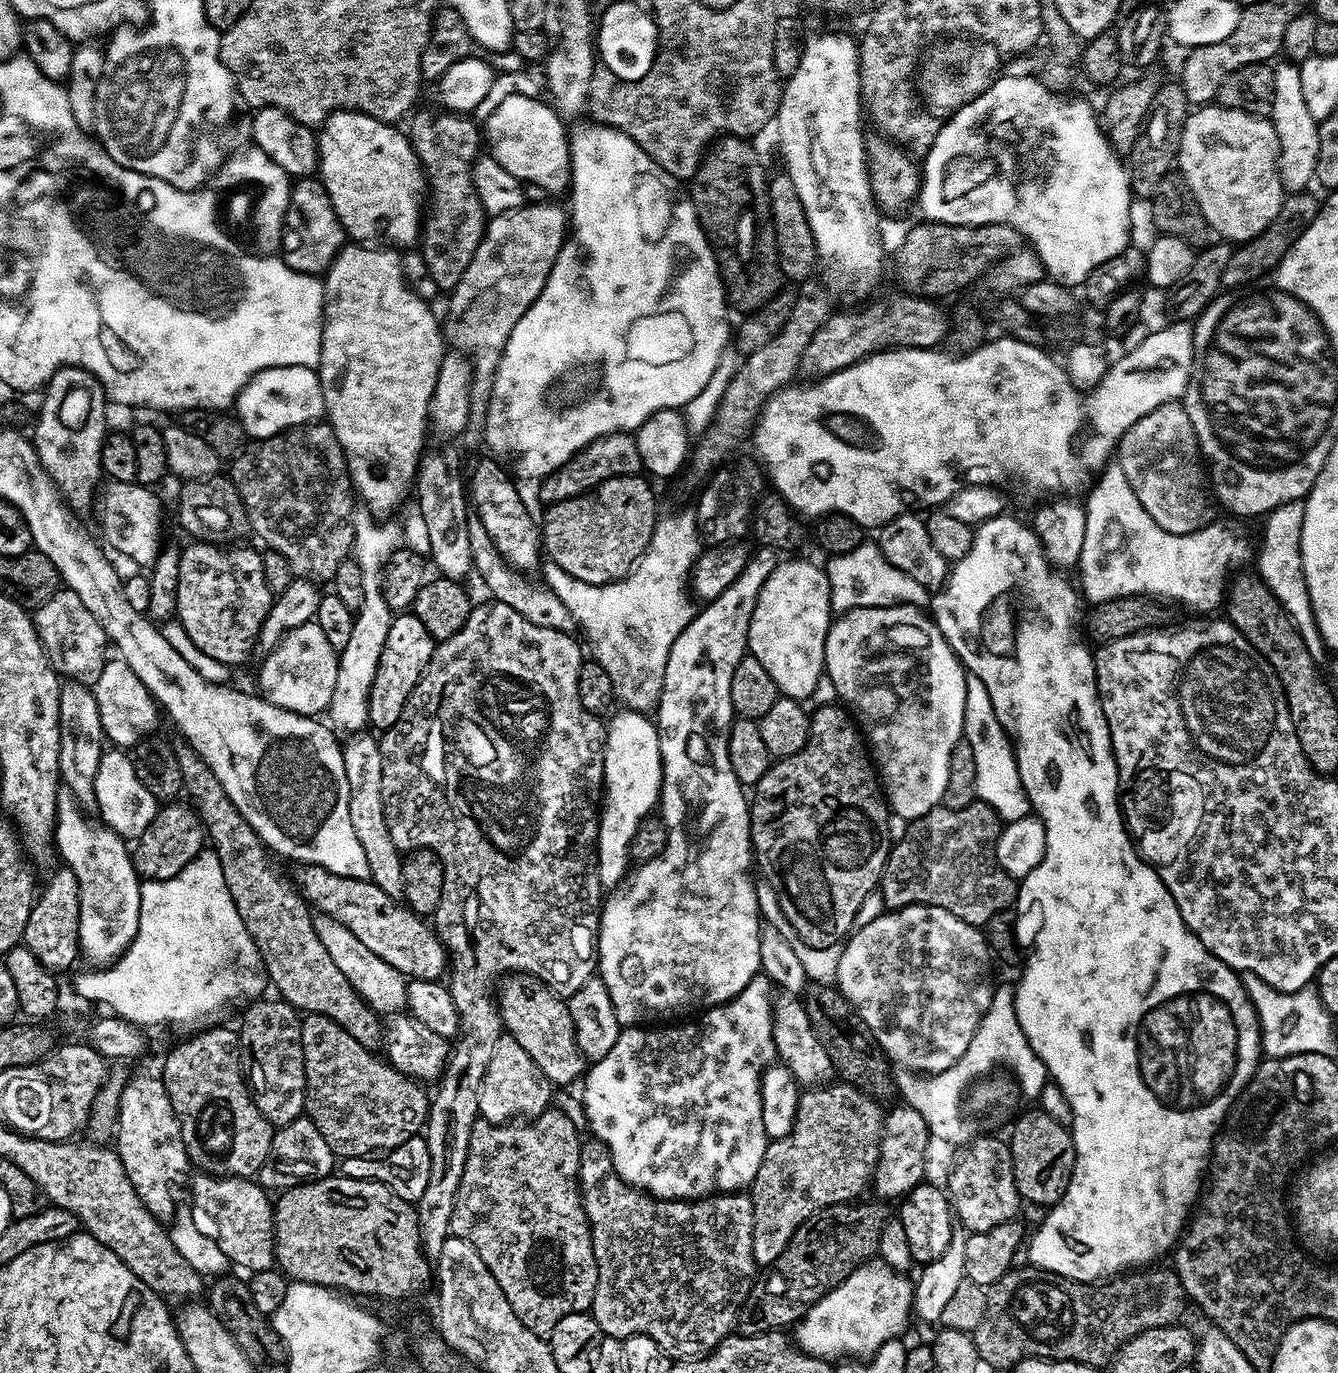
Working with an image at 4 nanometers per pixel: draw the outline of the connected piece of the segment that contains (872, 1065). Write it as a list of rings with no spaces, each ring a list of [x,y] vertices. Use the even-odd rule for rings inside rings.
[[[809,983],[802,992],[802,999],[806,1006],[806,1014],[810,1014],[810,1022],[814,1026],[814,1030],[818,1034],[818,1042],[822,1042],[822,1046],[826,1046],[826,1054],[830,1054],[830,1062],[834,1069],[835,1075],[839,1077],[845,1084],[852,1084],[856,1088],[860,1088],[867,1096],[872,1096],[876,1101],[887,1102],[897,1095],[895,1078],[893,1076],[893,1065],[887,1056],[880,1049],[879,1044],[873,1042],[863,1031],[852,1032],[852,1028],[848,1024],[843,1024],[840,1020],[857,1019],[856,1011],[852,1008],[852,1003],[840,993],[840,989],[828,984]]]

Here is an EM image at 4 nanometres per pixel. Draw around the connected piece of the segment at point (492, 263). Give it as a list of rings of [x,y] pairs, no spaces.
[[[548,202],[525,203],[520,208],[512,211],[502,212],[491,217],[484,229],[484,236],[475,250],[474,256],[470,260],[470,265],[466,266],[466,271],[462,274],[462,279],[458,286],[452,288],[448,299],[448,324],[444,326],[447,339],[459,351],[468,353],[472,362],[473,378],[470,386],[470,416],[467,424],[460,435],[468,448],[480,446],[483,443],[485,430],[486,410],[489,406],[489,399],[492,396],[493,374],[497,370],[497,364],[501,358],[501,350],[505,348],[506,340],[510,336],[510,331],[522,315],[538,298],[542,292],[546,278],[549,277],[550,270],[560,253],[561,246],[568,234],[568,214],[567,211],[556,204]]]

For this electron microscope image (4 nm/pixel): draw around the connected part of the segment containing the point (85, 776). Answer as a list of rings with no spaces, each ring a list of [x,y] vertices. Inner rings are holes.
[[[65,679],[59,690],[59,770],[61,783],[79,807],[92,812],[96,809],[94,778],[97,777],[98,762],[104,751],[104,727],[98,714],[95,691],[77,680]]]

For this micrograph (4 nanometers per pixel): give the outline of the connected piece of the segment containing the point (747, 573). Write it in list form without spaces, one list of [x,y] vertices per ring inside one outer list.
[[[749,562],[742,572],[730,582],[730,586],[726,586],[726,590],[722,590],[722,594],[718,594],[713,600],[707,601],[703,605],[704,609],[701,612],[699,609],[693,615],[692,621],[680,631],[678,638],[672,644],[670,658],[666,662],[664,685],[660,691],[660,703],[654,709],[654,719],[656,728],[660,731],[661,766],[664,768],[664,777],[660,780],[658,808],[668,808],[668,812],[676,814],[676,928],[672,926],[672,930],[668,928],[668,932],[664,932],[666,924],[660,922],[660,918],[664,918],[664,916],[656,914],[654,902],[652,902],[650,892],[648,892],[650,878],[658,880],[658,864],[654,864],[654,857],[650,857],[649,860],[635,865],[634,870],[644,870],[642,876],[639,876],[634,870],[629,871],[626,876],[626,883],[623,886],[613,887],[607,893],[606,899],[603,901],[602,907],[598,912],[598,927],[594,933],[596,941],[594,955],[598,965],[600,981],[604,983],[606,990],[610,994],[610,1002],[614,1002],[614,1014],[621,1026],[639,1025],[643,1021],[640,1019],[643,1018],[644,1012],[676,1012],[679,1008],[697,1007],[696,1009],[699,1009],[701,1006],[724,1004],[727,1000],[733,1000],[752,981],[753,977],[761,971],[759,960],[759,932],[762,925],[762,919],[760,919],[760,900],[756,897],[756,888],[752,885],[751,874],[748,873],[748,867],[751,869],[754,864],[750,800],[746,795],[745,785],[738,782],[738,778],[730,766],[728,731],[732,728],[734,719],[732,703],[730,702],[730,678],[734,678],[734,666],[738,666],[740,659],[746,655],[748,623],[752,617],[752,610],[756,605],[756,598],[772,570],[773,565],[771,563],[756,564],[756,562]]]

